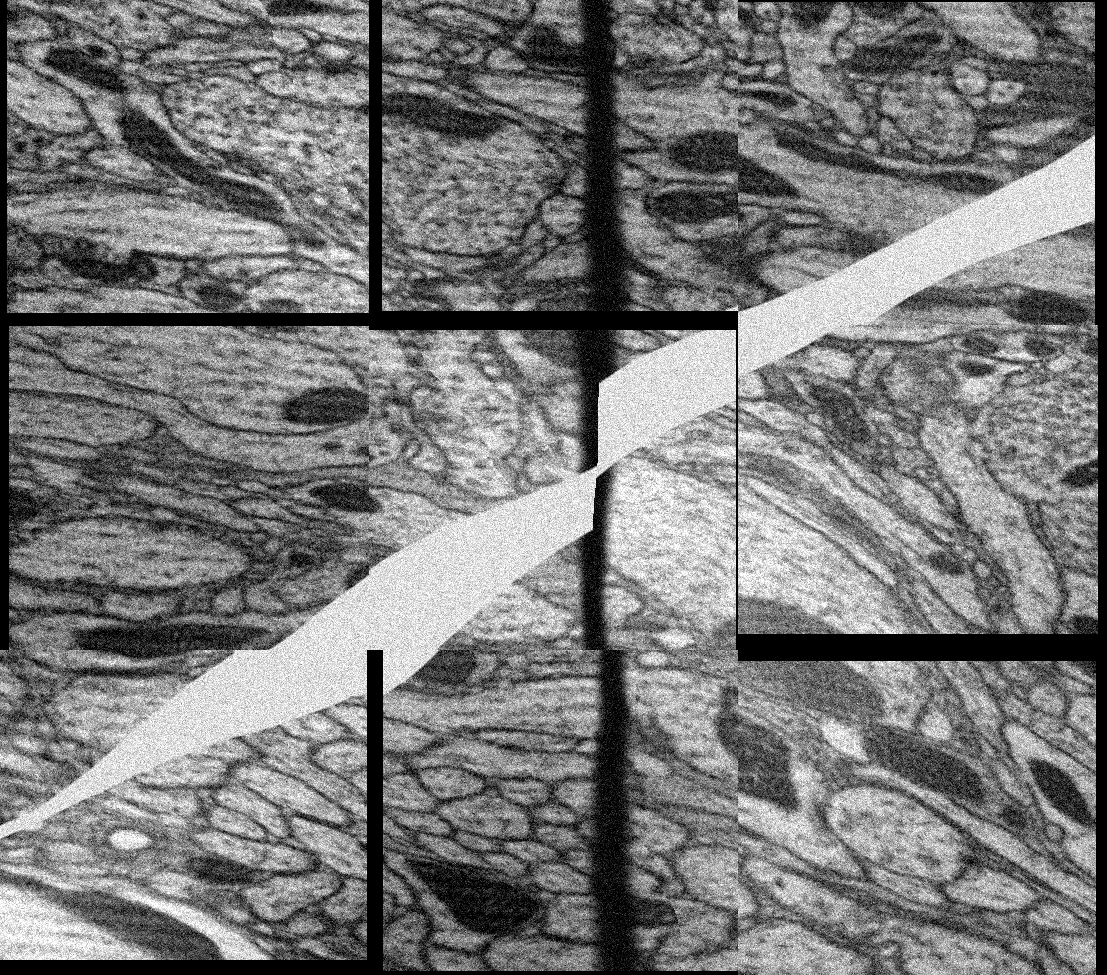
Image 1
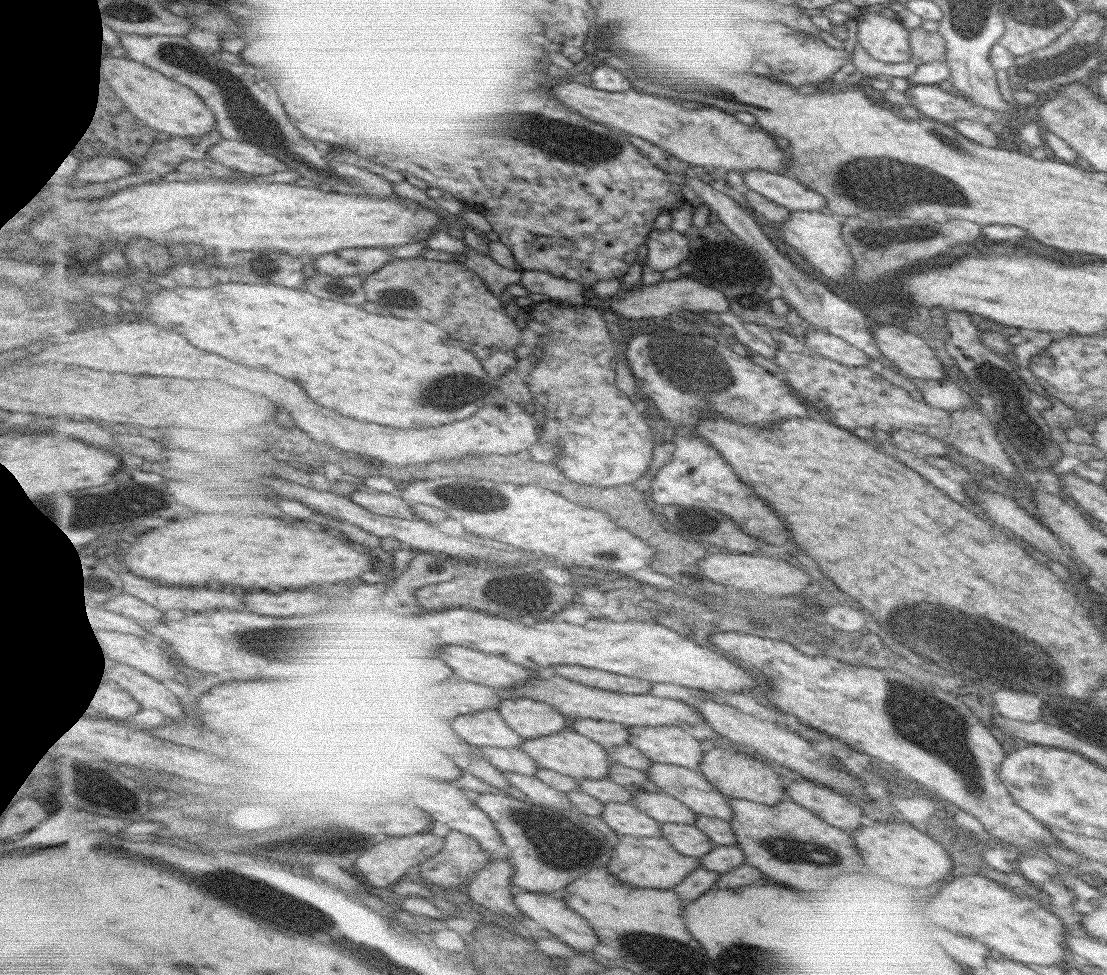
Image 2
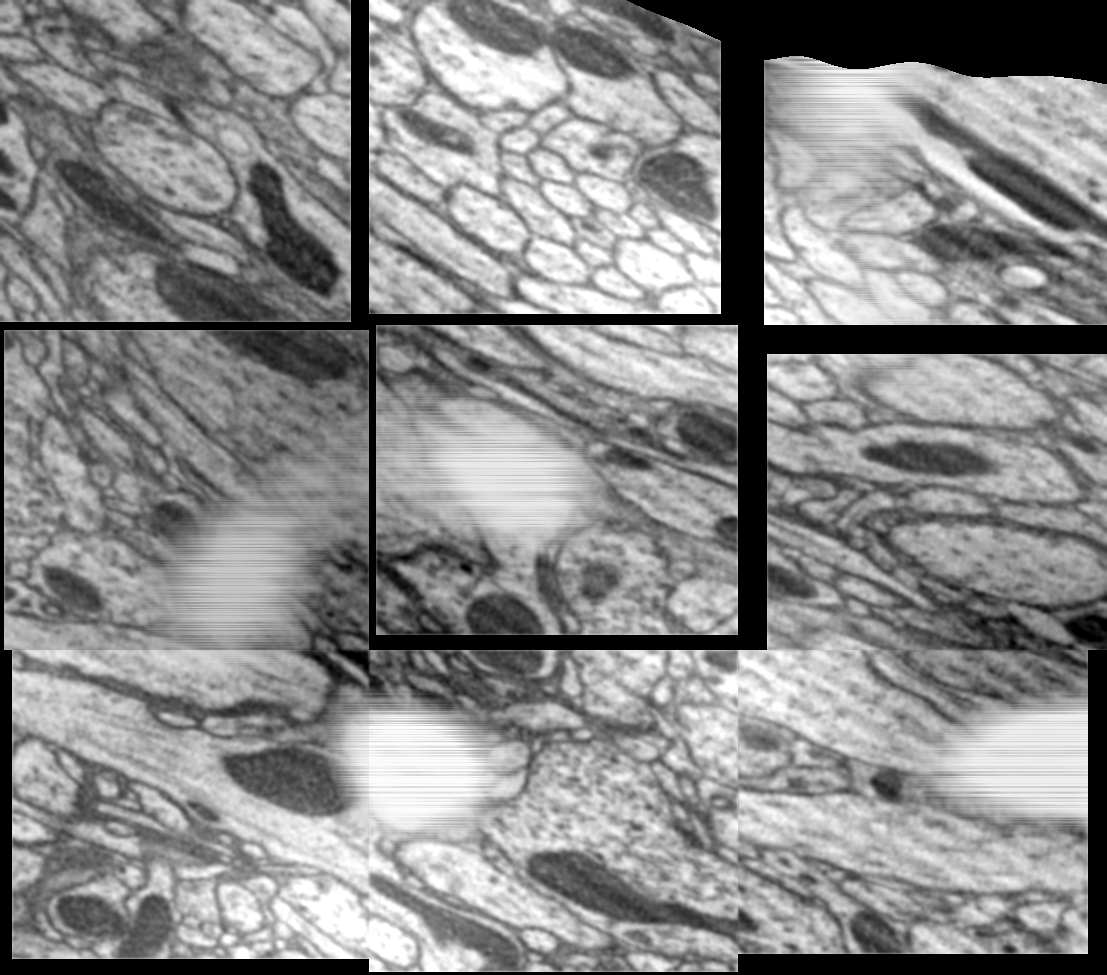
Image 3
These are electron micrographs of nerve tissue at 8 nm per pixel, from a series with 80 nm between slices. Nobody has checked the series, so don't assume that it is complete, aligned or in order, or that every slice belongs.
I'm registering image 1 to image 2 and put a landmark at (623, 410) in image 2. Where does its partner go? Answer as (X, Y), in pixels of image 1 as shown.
(491, 393)

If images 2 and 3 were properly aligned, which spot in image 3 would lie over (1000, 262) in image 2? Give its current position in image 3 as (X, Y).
(191, 687)

